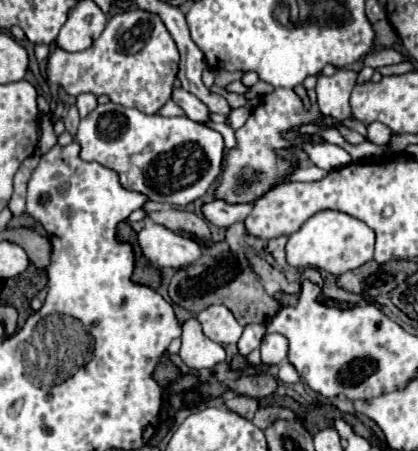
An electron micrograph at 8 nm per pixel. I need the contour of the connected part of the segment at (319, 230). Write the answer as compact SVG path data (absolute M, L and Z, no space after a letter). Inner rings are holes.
M324 211L310 217L298 233L288 237L286 259L292 267L314 267L340 275L352 269L358 269L374 255L374 233L372 229L356 217L350 217L340 211Z

